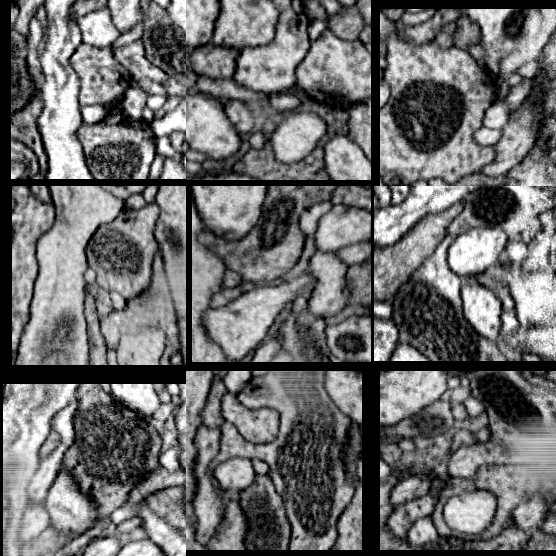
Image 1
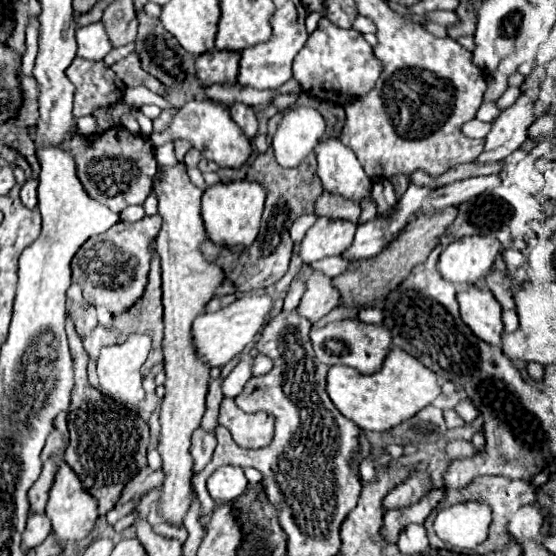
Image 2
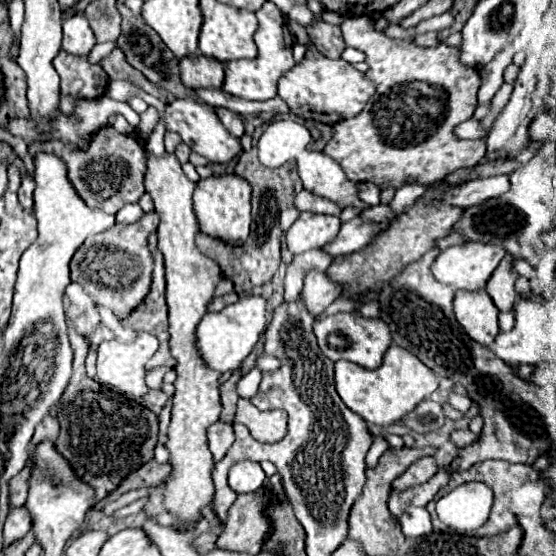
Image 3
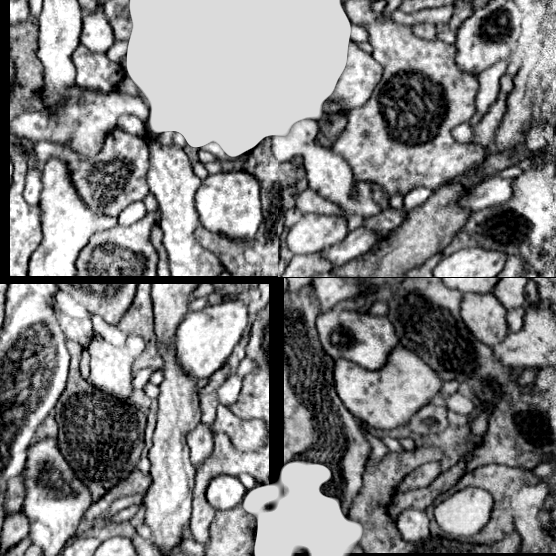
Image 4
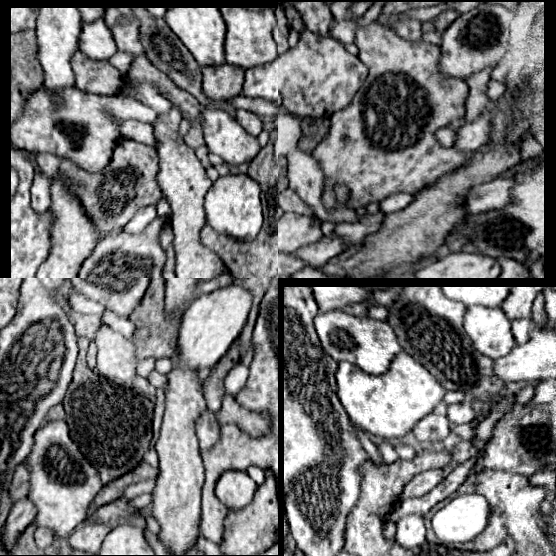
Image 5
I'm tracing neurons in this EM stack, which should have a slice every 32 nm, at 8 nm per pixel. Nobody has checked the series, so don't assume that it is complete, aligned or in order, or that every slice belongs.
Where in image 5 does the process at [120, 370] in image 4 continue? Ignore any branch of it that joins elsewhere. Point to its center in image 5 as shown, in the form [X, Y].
[116, 357]

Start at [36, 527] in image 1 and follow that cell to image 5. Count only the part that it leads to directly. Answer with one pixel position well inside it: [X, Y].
[23, 515]

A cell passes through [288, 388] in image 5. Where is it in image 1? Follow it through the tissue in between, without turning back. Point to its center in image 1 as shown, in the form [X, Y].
[306, 466]

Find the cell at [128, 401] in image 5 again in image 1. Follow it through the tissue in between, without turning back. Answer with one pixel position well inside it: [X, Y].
[116, 449]

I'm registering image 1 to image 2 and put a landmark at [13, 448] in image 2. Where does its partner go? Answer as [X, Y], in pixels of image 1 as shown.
[14, 446]

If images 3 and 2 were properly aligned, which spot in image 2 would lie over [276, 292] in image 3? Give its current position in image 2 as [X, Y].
[278, 296]

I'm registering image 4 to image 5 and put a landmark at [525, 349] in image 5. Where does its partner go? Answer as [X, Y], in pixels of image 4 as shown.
[520, 335]

